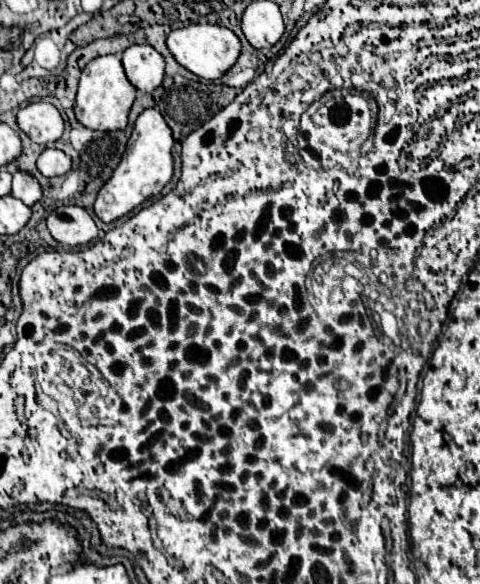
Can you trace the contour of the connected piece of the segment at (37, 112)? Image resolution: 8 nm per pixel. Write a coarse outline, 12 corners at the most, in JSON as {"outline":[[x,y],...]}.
{"outline":[[52,103],[18,111],[18,127],[40,145],[64,133]]}

